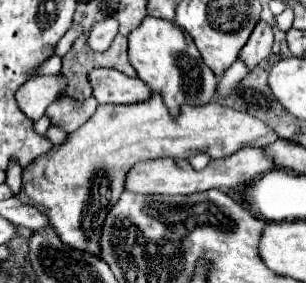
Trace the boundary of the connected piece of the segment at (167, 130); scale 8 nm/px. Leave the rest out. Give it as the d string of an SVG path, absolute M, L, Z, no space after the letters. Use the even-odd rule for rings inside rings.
M157 94L145 104L97 106L95 114L71 132L63 144L53 146L23 170L19 198L41 208L65 244L99 254L97 240L101 224L125 190L125 176L137 162L165 156L189 160L197 152L209 152L211 158L225 158L243 146L269 146L275 140L277 134L265 122L215 102L185 106L175 120ZM93 178L103 178L103 186L93 190Z

